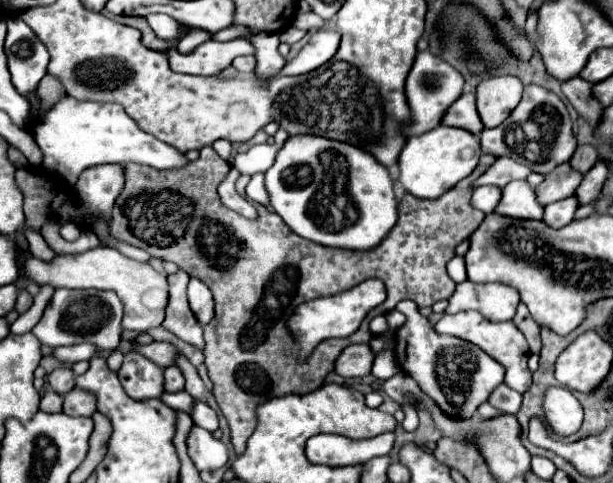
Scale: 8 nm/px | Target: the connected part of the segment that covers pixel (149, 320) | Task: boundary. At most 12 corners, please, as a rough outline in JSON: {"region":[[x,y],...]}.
{"region":[[101,246],[25,262],[29,280],[117,292],[125,330],[163,322],[167,278]]}

